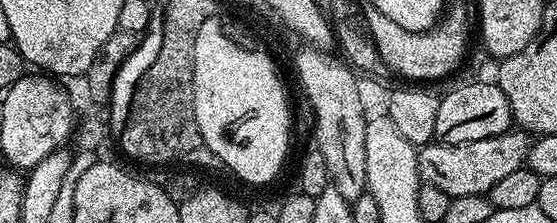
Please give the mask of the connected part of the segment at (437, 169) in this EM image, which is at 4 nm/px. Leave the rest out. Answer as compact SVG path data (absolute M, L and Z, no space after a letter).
M509 129L498 137L486 137L463 147L433 141L416 152L418 173L423 182L435 185L437 189L442 189L442 193L452 197L487 195L498 181L527 164L529 146L529 136L520 129Z

